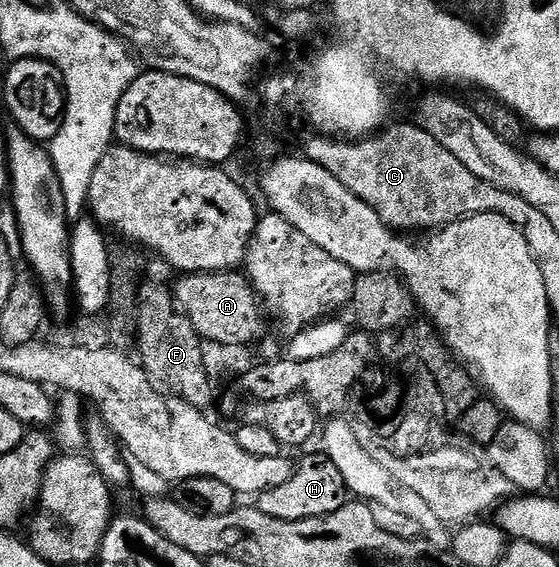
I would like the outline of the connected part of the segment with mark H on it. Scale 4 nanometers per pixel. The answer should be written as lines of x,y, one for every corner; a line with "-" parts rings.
317,451
309,457
304,457
295,462
290,479
278,487
270,487
265,493
255,498
254,505
270,515
270,519
286,519
297,521
298,519
314,519
322,515
330,515
330,511
338,511
338,507
347,505
350,500
350,492
331,459
323,452

